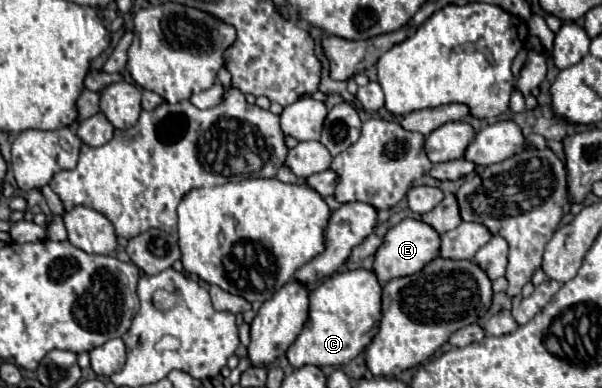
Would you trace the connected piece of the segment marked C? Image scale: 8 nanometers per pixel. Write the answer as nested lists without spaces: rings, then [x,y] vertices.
[[[354,269],[332,275],[310,295],[308,321],[298,339],[288,349],[288,361],[294,369],[304,365],[346,365],[360,355],[376,335],[380,323],[380,285],[376,275],[366,269]]]

